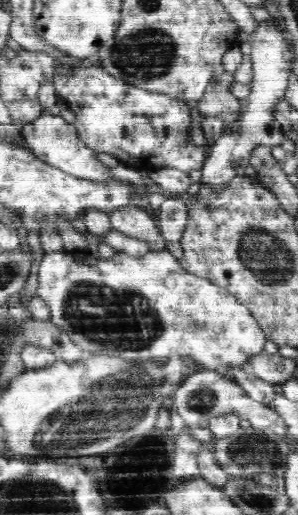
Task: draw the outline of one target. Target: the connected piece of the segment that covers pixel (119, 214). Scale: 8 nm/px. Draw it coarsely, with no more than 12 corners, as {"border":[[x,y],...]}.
{"border":[[124,205],[109,212],[114,230],[166,249],[150,211]]}

